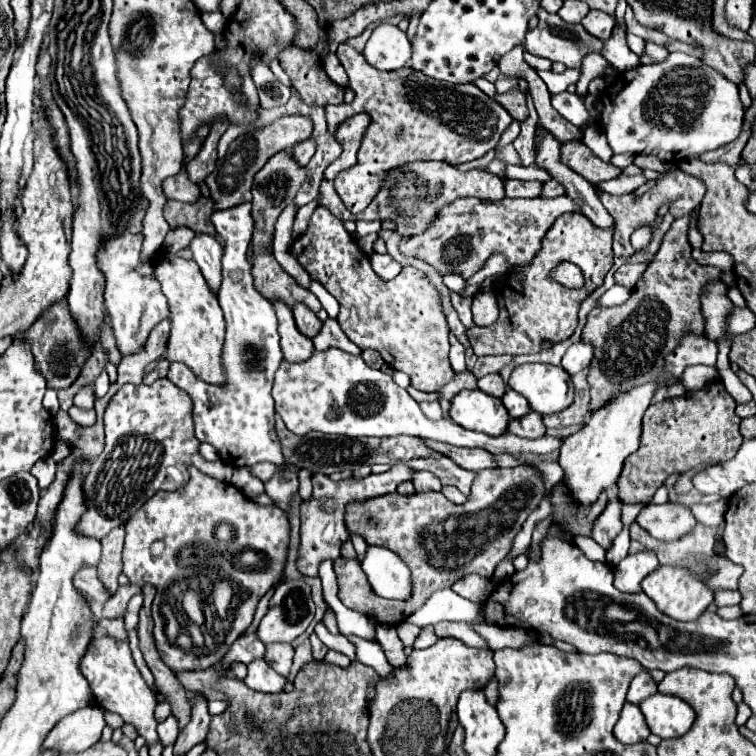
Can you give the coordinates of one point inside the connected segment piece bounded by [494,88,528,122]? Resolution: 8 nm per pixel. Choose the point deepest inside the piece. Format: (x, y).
(514, 101)

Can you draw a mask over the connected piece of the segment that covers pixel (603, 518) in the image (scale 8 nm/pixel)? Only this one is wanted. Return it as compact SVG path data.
M618 500L608 502L606 510L600 514L600 518L594 522L592 528L592 540L596 540L604 550L608 550L614 542L614 538L618 536L618 532L622 530L622 522L620 522L620 510L622 504Z

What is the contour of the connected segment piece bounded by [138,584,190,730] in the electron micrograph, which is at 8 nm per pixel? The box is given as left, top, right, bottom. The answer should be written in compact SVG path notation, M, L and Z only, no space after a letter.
M145 584L142 587L144 601L140 608L140 622L138 622L138 638L140 638L140 650L144 654L144 660L154 676L154 684L158 692L162 692L170 706L172 714L178 720L178 730L184 728L190 722L190 706L186 700L186 690L178 682L178 678L172 674L172 670L158 658L158 650L154 646L152 638L152 618L150 618L150 608L156 595L156 589L151 584Z

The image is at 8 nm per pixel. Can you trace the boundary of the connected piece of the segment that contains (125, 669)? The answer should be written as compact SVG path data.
M96 636L90 642L90 648L86 648L86 656L82 656L82 676L86 676L90 690L94 692L94 700L100 708L108 712L120 714L120 718L126 724L132 724L140 736L146 738L148 744L158 740L156 734L156 696L140 676L138 668L134 666L128 640L116 640L112 636Z

